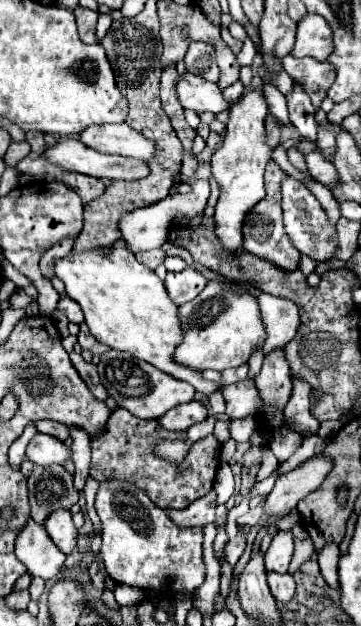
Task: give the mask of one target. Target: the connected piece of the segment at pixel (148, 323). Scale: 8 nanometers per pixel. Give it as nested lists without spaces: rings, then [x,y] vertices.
[[[95,247],[69,253],[63,259],[55,259],[55,275],[65,283],[67,295],[81,305],[85,323],[89,325],[91,335],[97,337],[99,343],[105,343],[117,351],[127,351],[133,357],[143,359],[181,381],[187,381],[207,397],[247,377],[249,367],[241,365],[237,369],[223,371],[221,383],[213,383],[205,381],[199,371],[179,367],[173,361],[173,349],[181,341],[177,305],[169,301],[163,281],[143,263],[139,263],[135,255],[127,249]]]

